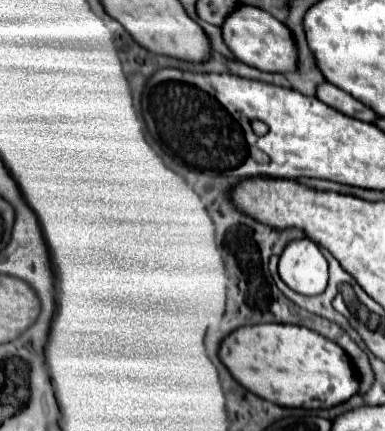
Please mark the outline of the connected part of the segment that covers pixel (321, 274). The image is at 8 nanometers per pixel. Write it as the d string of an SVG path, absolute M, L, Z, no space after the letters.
M294 240L286 246L278 264L280 278L298 294L316 296L326 290L328 262L310 240Z

